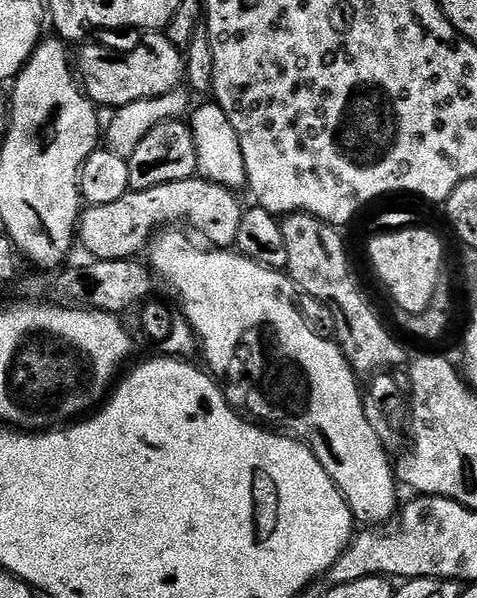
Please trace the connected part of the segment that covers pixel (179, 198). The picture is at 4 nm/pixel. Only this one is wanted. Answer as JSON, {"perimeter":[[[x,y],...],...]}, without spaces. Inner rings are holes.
{"perimeter":[[[193,177],[186,181],[170,181],[170,185],[158,185],[154,189],[134,191],[129,189],[118,201],[110,205],[89,206],[80,216],[78,224],[78,243],[89,251],[93,260],[97,259],[136,259],[142,248],[161,229],[169,225],[184,225],[188,222],[196,231],[201,231],[216,249],[228,249],[235,244],[238,237],[238,225],[242,222],[245,208],[236,200],[237,192],[230,187],[223,187],[203,177]]]}

